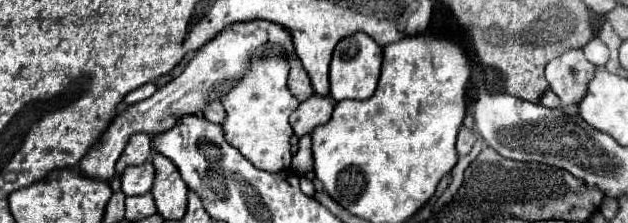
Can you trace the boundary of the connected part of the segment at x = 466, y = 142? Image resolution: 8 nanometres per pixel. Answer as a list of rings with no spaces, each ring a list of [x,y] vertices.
[[[463,125],[461,131],[459,131],[459,135],[457,135],[457,153],[459,153],[459,155],[467,155],[467,153],[471,151],[473,143],[475,143],[473,131],[469,131],[469,129]]]

